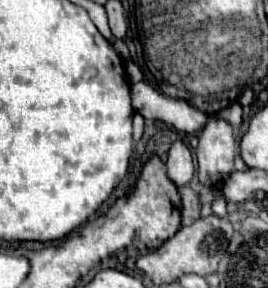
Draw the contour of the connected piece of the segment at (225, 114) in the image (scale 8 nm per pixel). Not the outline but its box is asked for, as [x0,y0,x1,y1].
[216,102,242,124]

